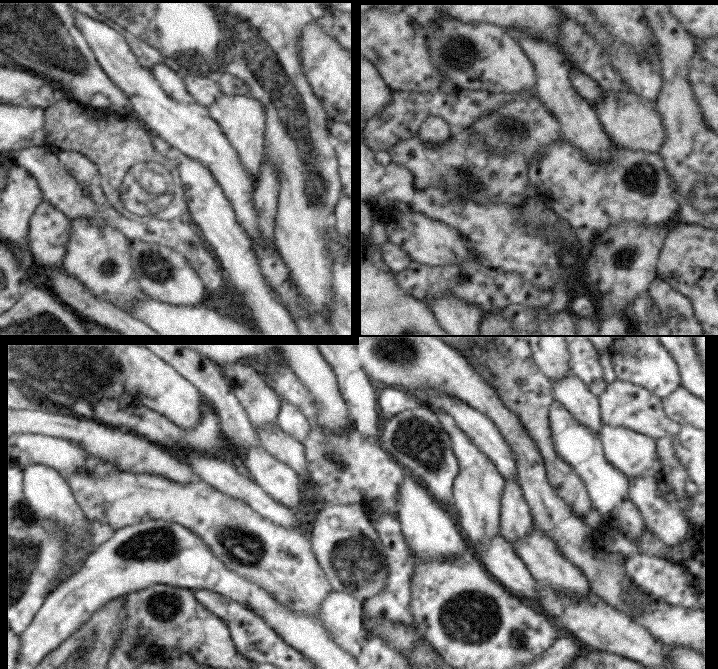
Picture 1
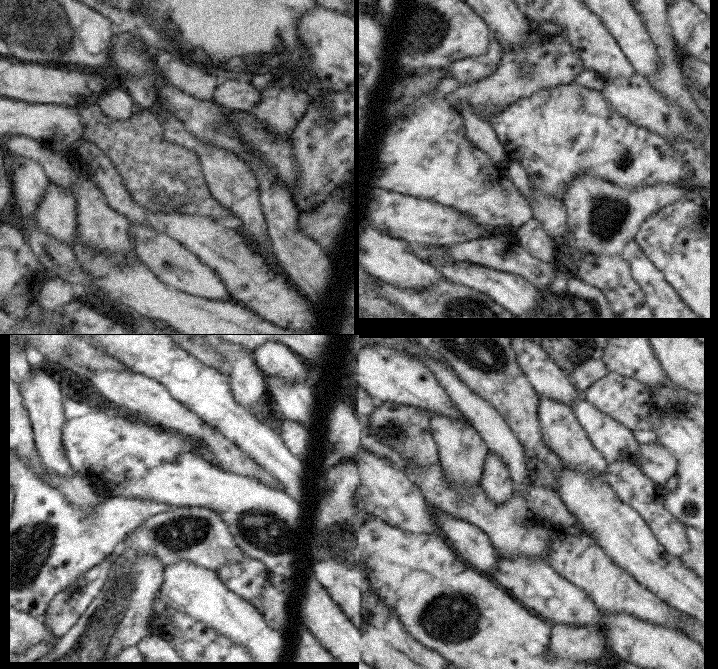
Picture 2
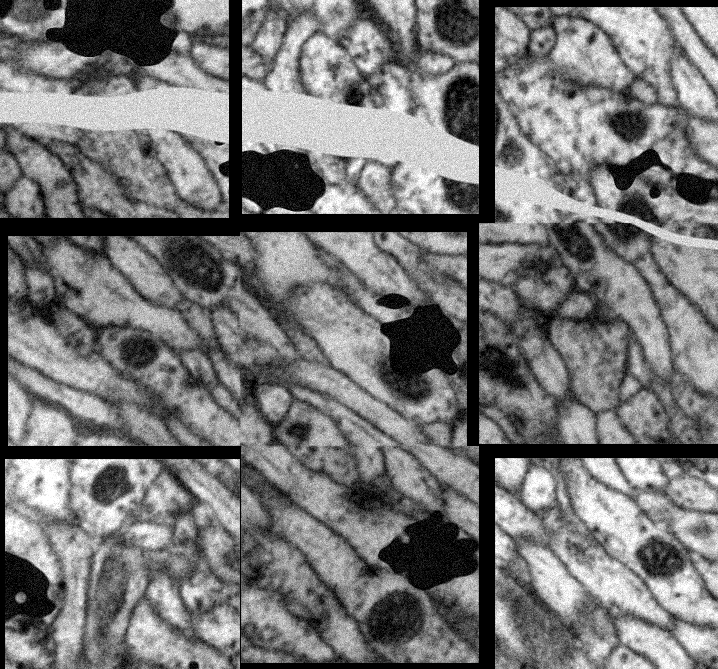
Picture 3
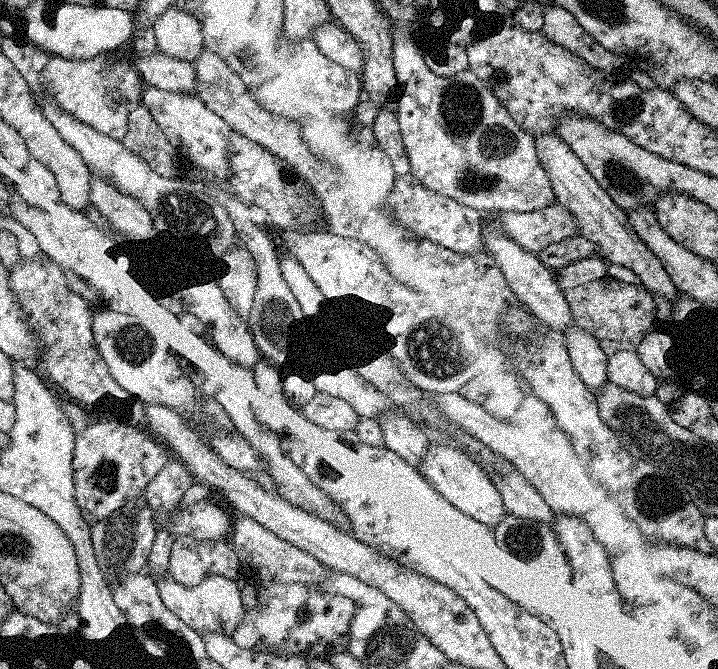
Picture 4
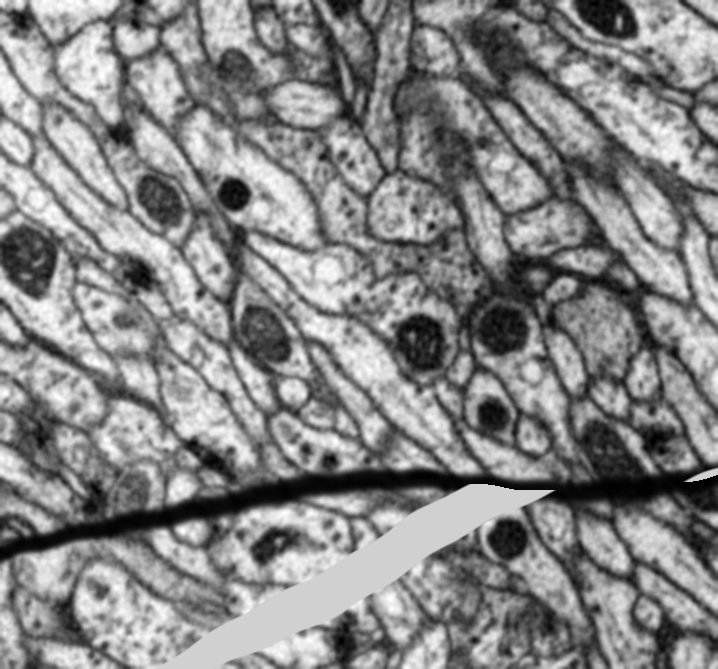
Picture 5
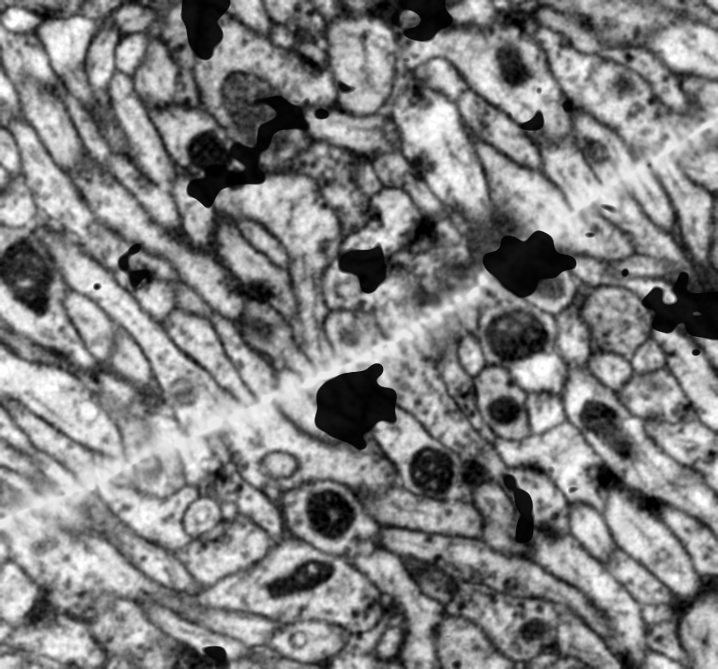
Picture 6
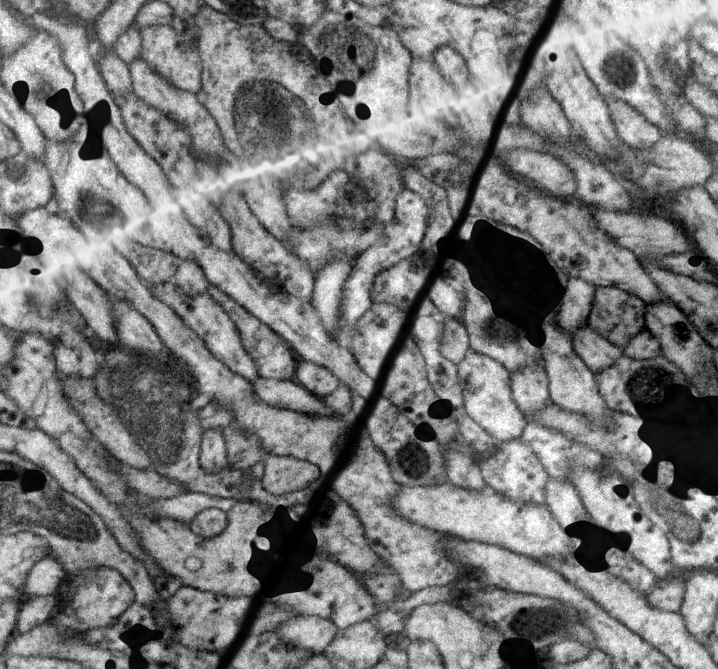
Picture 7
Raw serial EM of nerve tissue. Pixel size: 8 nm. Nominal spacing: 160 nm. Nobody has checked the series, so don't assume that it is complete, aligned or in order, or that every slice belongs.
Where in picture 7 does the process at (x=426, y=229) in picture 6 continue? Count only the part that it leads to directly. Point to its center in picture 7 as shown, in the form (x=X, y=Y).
(x=402, y=239)

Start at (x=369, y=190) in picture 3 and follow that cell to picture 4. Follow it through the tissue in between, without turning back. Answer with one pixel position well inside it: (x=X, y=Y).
(x=386, y=128)

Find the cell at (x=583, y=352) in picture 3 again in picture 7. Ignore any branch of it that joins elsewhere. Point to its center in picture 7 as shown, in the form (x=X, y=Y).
(x=619, y=316)

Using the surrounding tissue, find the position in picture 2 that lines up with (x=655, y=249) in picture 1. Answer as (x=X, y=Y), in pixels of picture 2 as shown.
(x=635, y=226)

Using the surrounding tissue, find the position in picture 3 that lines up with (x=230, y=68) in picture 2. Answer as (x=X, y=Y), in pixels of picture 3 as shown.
(x=208, y=36)

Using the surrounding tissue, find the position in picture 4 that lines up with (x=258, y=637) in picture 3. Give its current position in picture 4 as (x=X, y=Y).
(x=247, y=656)

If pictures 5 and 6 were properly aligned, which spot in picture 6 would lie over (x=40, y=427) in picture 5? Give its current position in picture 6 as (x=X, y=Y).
(x=44, y=440)

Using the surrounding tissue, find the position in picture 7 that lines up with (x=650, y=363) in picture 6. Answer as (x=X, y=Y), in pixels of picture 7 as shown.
(x=644, y=361)

